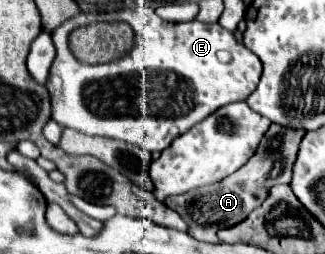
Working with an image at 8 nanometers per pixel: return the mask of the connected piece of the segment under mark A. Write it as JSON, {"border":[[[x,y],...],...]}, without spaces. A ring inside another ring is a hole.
{"border":[[[271,124],[255,156],[243,168],[239,168],[235,174],[227,176],[217,184],[201,186],[181,196],[167,196],[167,206],[177,210],[181,216],[189,216],[191,222],[199,222],[199,224],[209,222],[217,226],[233,226],[243,222],[249,216],[249,212],[267,198],[269,190],[275,184],[291,182],[293,162],[297,160],[297,146],[301,144],[303,136],[305,136],[305,130],[293,130],[287,126]]]}

